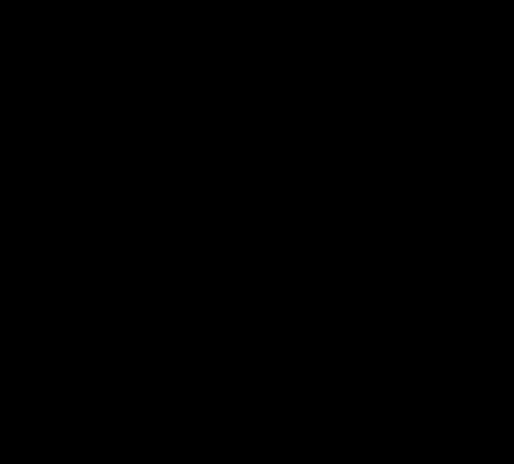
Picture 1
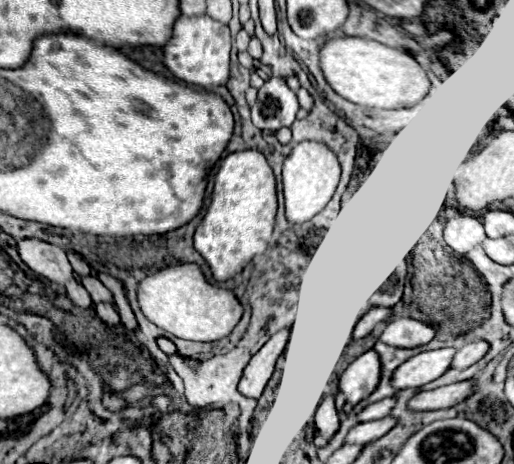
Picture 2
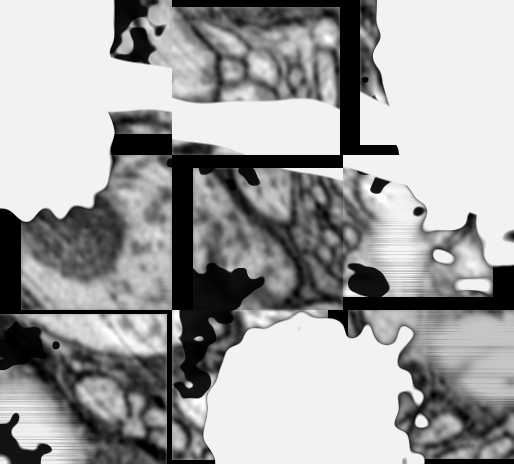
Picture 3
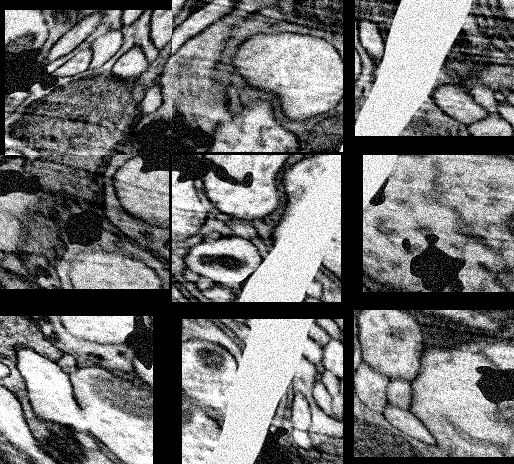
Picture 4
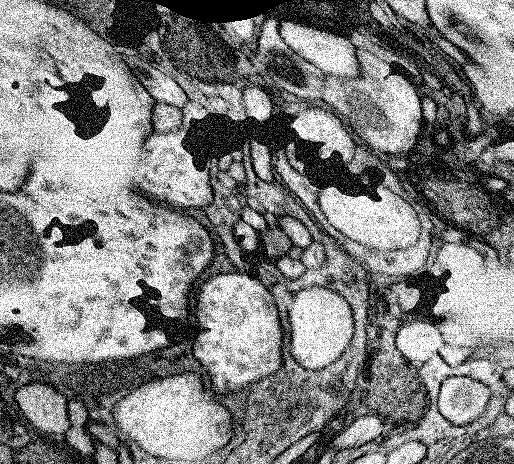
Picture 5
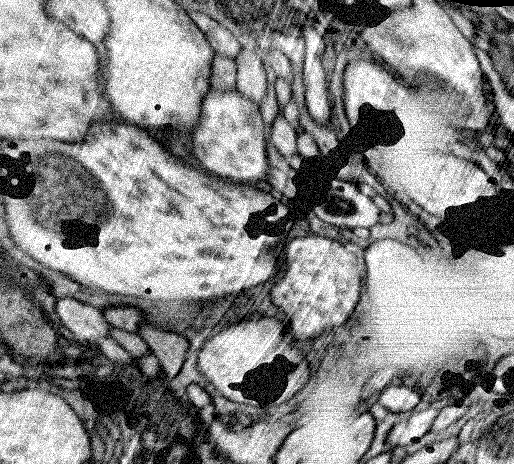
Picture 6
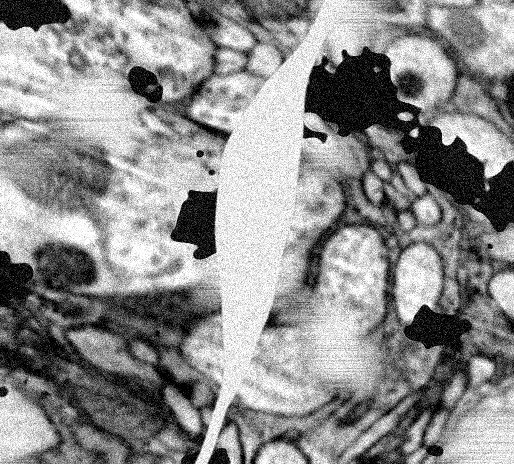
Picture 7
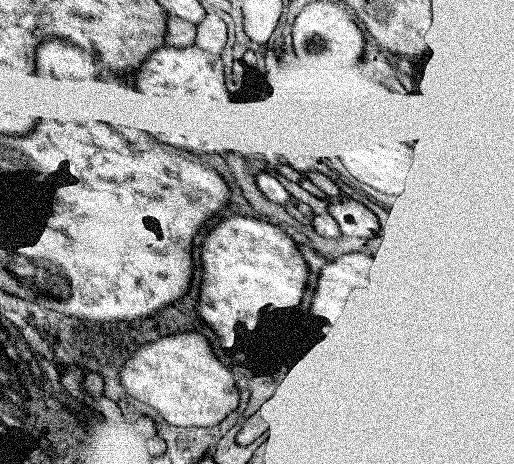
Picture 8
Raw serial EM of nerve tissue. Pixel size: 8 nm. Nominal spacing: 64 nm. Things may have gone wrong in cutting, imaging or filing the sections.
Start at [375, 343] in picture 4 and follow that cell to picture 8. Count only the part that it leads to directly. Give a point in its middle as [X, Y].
[188, 84]

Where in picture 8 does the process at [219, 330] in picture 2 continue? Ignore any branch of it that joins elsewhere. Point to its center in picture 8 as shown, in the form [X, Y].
[186, 382]

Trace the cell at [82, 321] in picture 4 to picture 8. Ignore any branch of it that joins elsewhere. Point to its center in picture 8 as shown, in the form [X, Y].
[379, 160]

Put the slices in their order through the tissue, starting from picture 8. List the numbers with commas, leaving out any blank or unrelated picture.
8, 7, 5, 3, 2, 6, 4

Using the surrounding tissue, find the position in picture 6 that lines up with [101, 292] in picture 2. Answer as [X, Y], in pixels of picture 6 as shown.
[150, 356]

